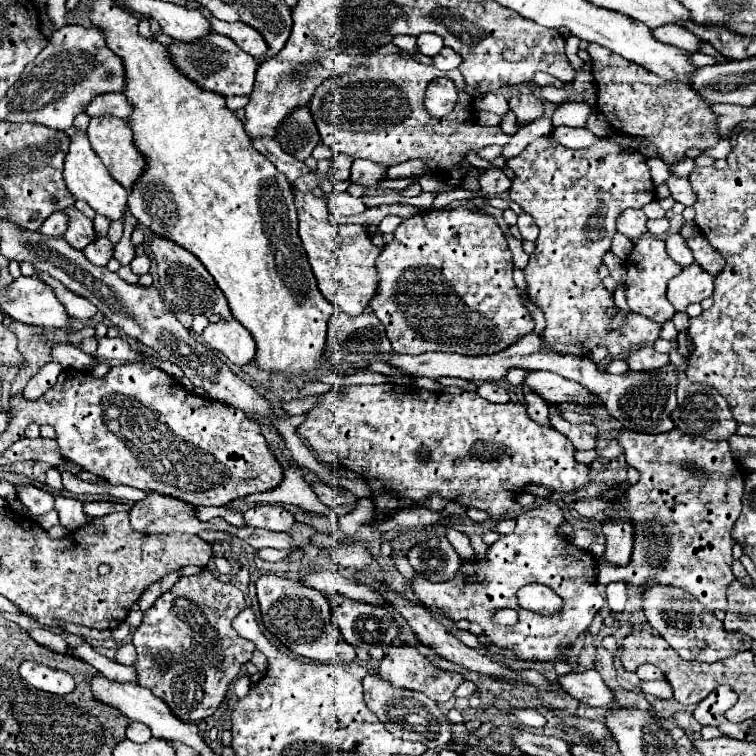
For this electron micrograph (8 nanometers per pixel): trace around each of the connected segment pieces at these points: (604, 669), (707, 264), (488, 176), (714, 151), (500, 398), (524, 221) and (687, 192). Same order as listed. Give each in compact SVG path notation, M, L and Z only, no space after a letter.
M601 647L596 650L595 657L598 661L598 665L596 665L597 671L602 676L606 685L608 685L608 687L613 692L618 691L620 689L620 686L617 682L617 673L614 668L612 654L610 654L608 650Z
M704 236L686 240L686 244L692 248L694 260L696 260L706 272L714 274L714 272L720 272L720 270L724 268L724 256L720 256L720 252L718 252L716 248L712 248L712 244L710 244Z
M492 168L492 170L486 170L482 176L480 176L480 188L482 188L482 194L484 196L492 196L492 194L504 194L508 192L512 186L512 180L498 168Z
M737 127L734 128L732 132L730 132L730 136L728 136L726 140L719 142L714 148L703 151L702 155L708 155L708 156L714 157L715 159L726 158L732 150L730 138L736 133L736 130L737 130Z
M490 382L478 386L476 392L478 392L484 400L488 400L488 402L508 402L508 400L510 400L510 398L508 398L508 392L506 392L504 388L500 388L500 386L496 386L496 384L490 384Z
M520 214L518 216L518 230L520 230L520 236L522 236L522 240L536 240L536 236L538 236L538 228L536 228L536 222L532 220L532 216L530 214Z
M670 176L668 180L666 180L666 184L668 184L668 188L670 188L670 192L672 192L672 198L676 200L676 202L682 202L684 206L692 206L696 200L694 200L694 190L692 190L692 186L690 186L690 182L686 180L686 178L678 178L678 176Z

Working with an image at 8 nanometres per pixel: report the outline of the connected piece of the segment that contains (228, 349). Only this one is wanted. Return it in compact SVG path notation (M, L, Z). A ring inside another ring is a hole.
M220 320L216 324L208 324L202 332L202 338L210 348L222 352L230 362L240 366L252 362L256 354L256 344L250 332L244 330L238 320Z

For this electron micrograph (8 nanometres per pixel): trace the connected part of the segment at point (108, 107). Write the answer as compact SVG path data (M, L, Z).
M110 92L104 96L96 96L96 100L92 100L92 104L86 108L86 114L90 118L100 118L100 116L116 116L122 118L124 122L130 120L134 108L132 104L126 100L124 94L118 92Z

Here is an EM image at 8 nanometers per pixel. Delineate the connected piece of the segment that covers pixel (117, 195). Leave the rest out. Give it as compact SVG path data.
M74 132L74 136L70 136L70 150L64 162L64 182L68 186L68 190L78 198L84 200L94 212L106 216L108 220L124 220L124 212L128 208L128 192L116 184L116 180L112 180L112 176L108 174L108 170L104 168L102 160L94 154L94 150L90 148L90 140L84 132Z

